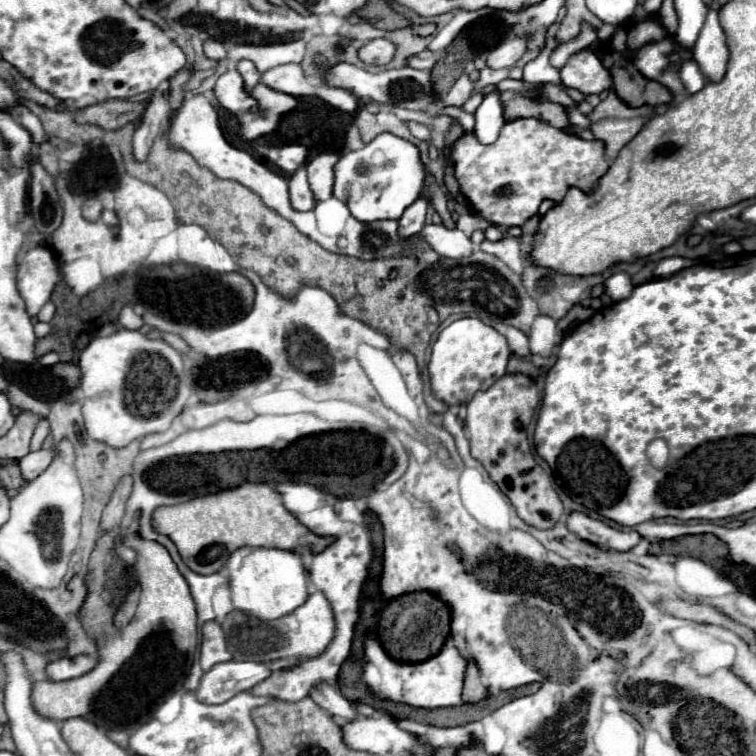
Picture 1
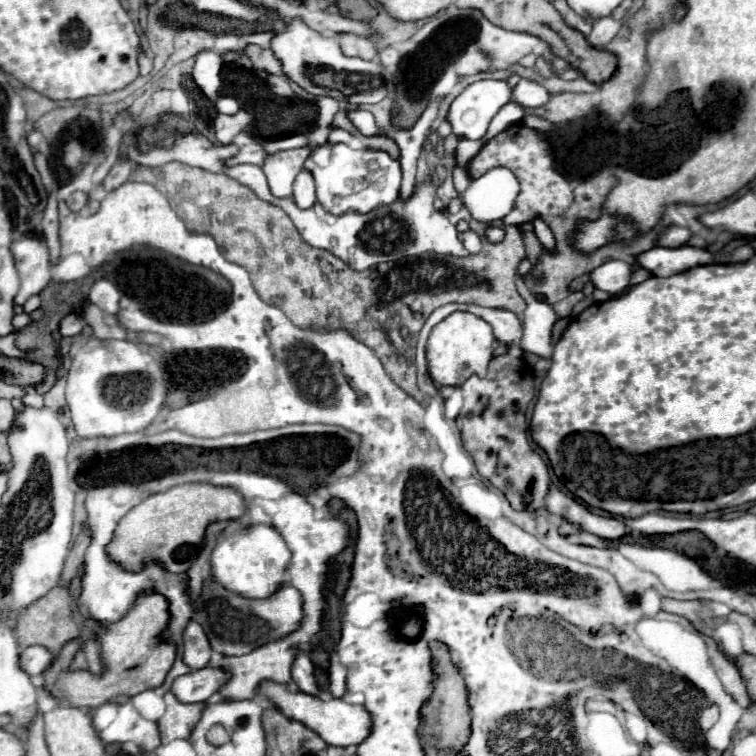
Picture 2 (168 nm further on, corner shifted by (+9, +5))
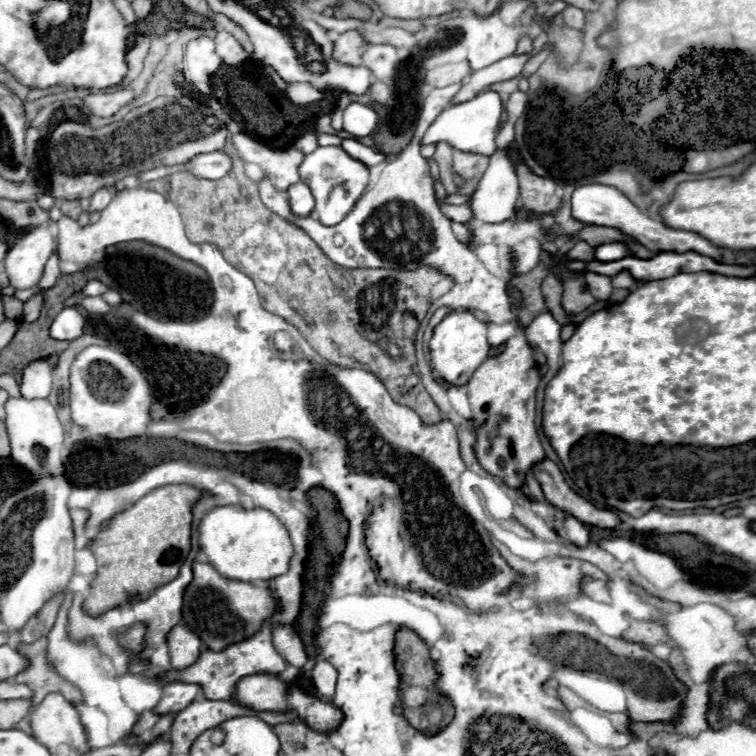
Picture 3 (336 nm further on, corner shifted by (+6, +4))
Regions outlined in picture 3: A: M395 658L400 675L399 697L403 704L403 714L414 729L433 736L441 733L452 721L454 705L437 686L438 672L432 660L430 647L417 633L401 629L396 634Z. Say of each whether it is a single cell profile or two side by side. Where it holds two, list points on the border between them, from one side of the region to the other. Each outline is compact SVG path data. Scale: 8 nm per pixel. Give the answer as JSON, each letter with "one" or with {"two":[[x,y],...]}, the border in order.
{"A":"one"}

